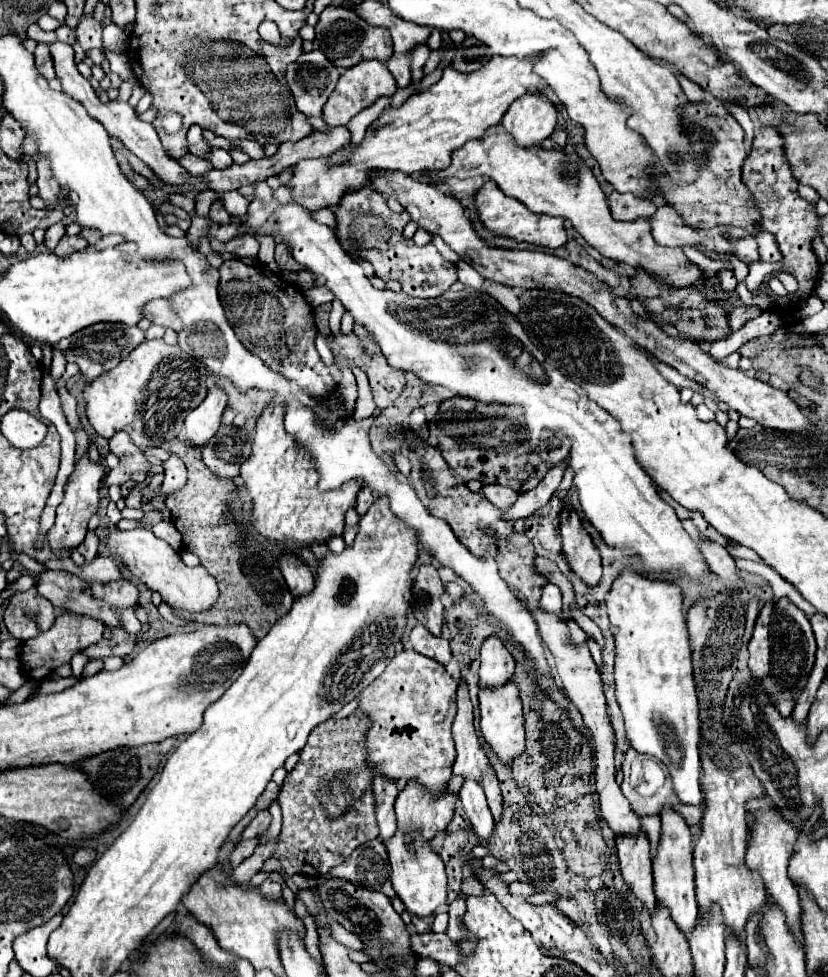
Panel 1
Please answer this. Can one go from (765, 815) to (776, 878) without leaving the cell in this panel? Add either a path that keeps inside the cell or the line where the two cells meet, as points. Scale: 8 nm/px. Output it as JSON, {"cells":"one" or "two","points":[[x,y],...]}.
{"cells":"one","points":[[772,848]]}

